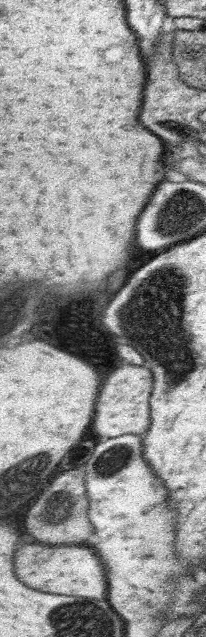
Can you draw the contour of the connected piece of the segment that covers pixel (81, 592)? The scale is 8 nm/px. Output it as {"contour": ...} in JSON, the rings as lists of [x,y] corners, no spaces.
{"contour":[[[28,544],[18,550],[18,578],[30,588],[38,588],[42,592],[58,592],[66,596],[80,598],[107,598],[108,578],[106,568],[100,558],[90,548],[84,546],[46,546],[46,544]]]}

